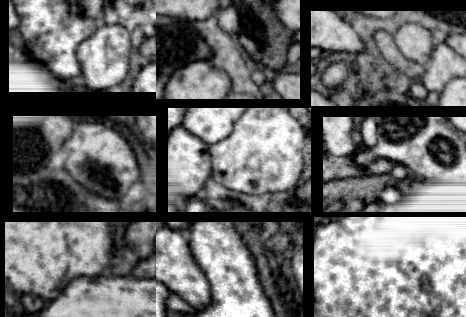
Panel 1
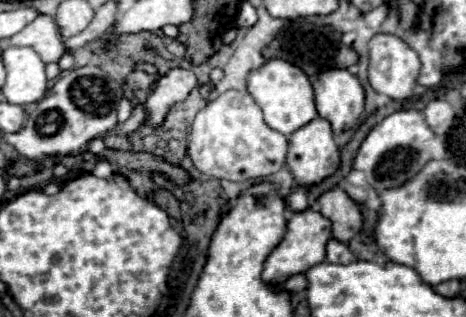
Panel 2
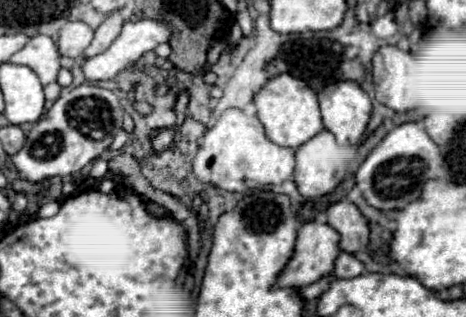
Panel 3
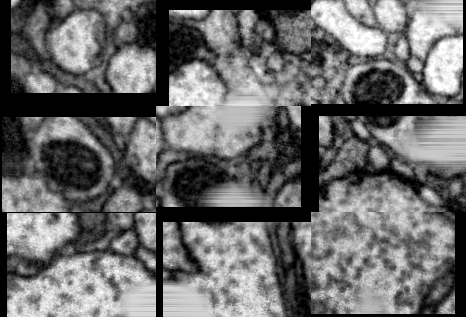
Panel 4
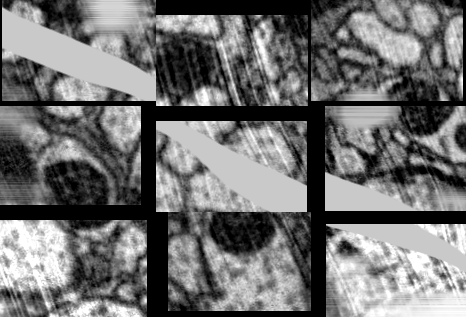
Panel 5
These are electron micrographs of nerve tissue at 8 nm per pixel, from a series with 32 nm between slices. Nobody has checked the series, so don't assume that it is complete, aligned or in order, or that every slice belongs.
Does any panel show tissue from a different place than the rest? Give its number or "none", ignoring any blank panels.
none

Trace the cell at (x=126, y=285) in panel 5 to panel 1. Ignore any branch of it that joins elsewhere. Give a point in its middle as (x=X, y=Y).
(x=148, y=269)

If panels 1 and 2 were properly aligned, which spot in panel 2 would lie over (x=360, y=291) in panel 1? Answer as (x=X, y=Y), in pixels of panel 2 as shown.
(x=120, y=271)

